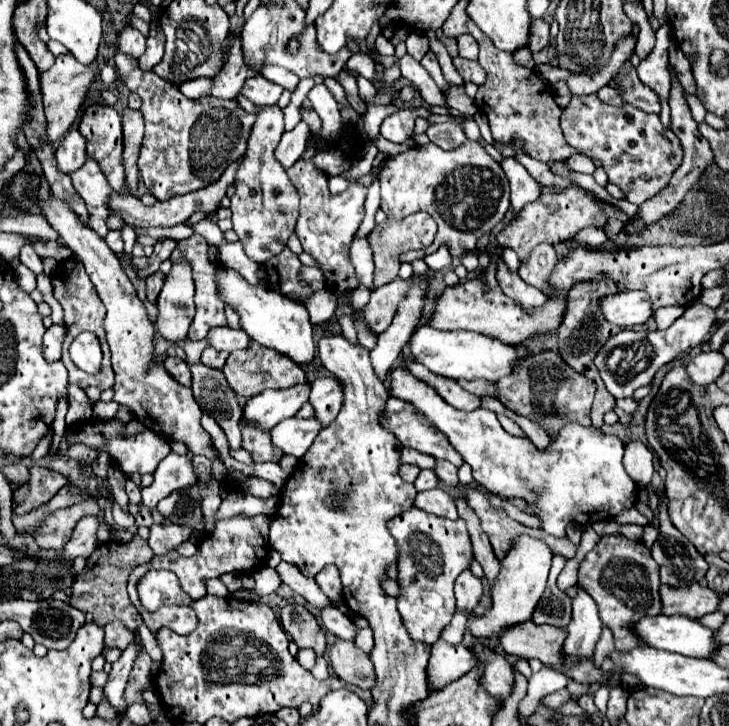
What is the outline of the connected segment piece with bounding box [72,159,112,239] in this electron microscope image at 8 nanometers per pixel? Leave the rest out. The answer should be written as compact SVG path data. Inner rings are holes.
M88 159L78 171L72 173L72 183L78 195L84 199L88 209L88 226L94 229L102 239L106 237L106 217L108 217L108 195L112 193L112 187L108 181L104 181L100 167Z

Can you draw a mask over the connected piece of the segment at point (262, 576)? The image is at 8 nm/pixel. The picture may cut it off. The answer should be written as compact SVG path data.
M272 567L258 569L254 575L256 575L256 591L258 591L262 597L274 593L274 591L280 587L280 583L282 583L280 575L278 575L276 569L272 569Z

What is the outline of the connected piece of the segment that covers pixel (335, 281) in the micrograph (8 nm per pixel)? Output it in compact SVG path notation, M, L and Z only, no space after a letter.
M298 159L288 169L288 177L300 195L298 239L302 243L302 249L318 263L320 271L324 273L328 289L336 295L336 301L338 301L334 315L316 327L320 331L332 331L334 323L342 315L354 313L354 309L350 307L350 297L352 297L352 291L360 285L360 281L358 281L356 271L350 263L350 245L352 245L352 239L354 239L354 235L362 223L362 217L364 217L364 199L366 199L368 189L360 183L350 183L350 187L344 193L332 195L328 191L327 175L318 170L310 159Z

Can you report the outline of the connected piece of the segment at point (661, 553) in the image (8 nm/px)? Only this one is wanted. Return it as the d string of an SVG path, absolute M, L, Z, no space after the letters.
M662 493L658 505L660 533L656 543L652 545L652 557L660 565L660 579L668 587L684 587L698 583L704 579L708 571L708 563L696 551L696 547L672 525L666 515L668 499Z

